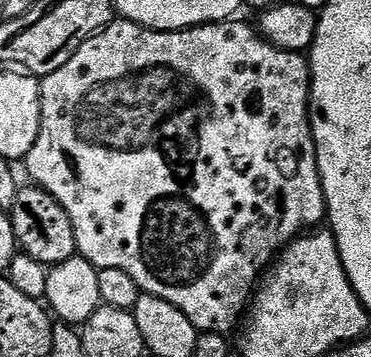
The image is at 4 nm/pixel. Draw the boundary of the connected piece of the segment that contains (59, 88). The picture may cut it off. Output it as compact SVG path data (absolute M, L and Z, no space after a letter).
M115 18L103 31L97 31L91 39L84 41L84 45L80 45L56 73L41 80L40 133L36 145L32 145L32 153L28 153L24 160L27 173L34 178L31 180L52 193L52 197L60 201L64 213L68 213L76 233L77 254L81 258L87 259L99 271L124 269L145 294L176 305L198 332L211 331L214 335L228 334L237 325L238 318L240 323L260 276L275 262L279 252L303 233L317 228L321 219L323 222L327 218L326 198L310 132L310 64L307 56L274 47L251 24L249 27L246 23L234 22L238 21L203 23L185 31L153 31L130 19Z

